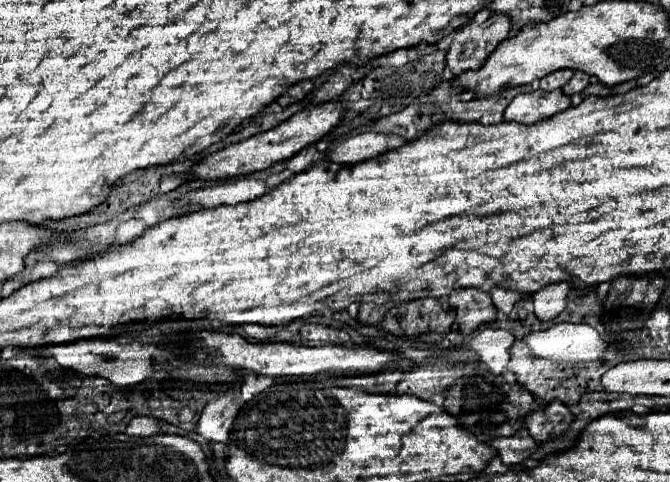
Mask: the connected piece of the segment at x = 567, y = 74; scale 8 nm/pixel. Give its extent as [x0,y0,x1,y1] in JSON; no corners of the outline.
[540,70,574,92]

